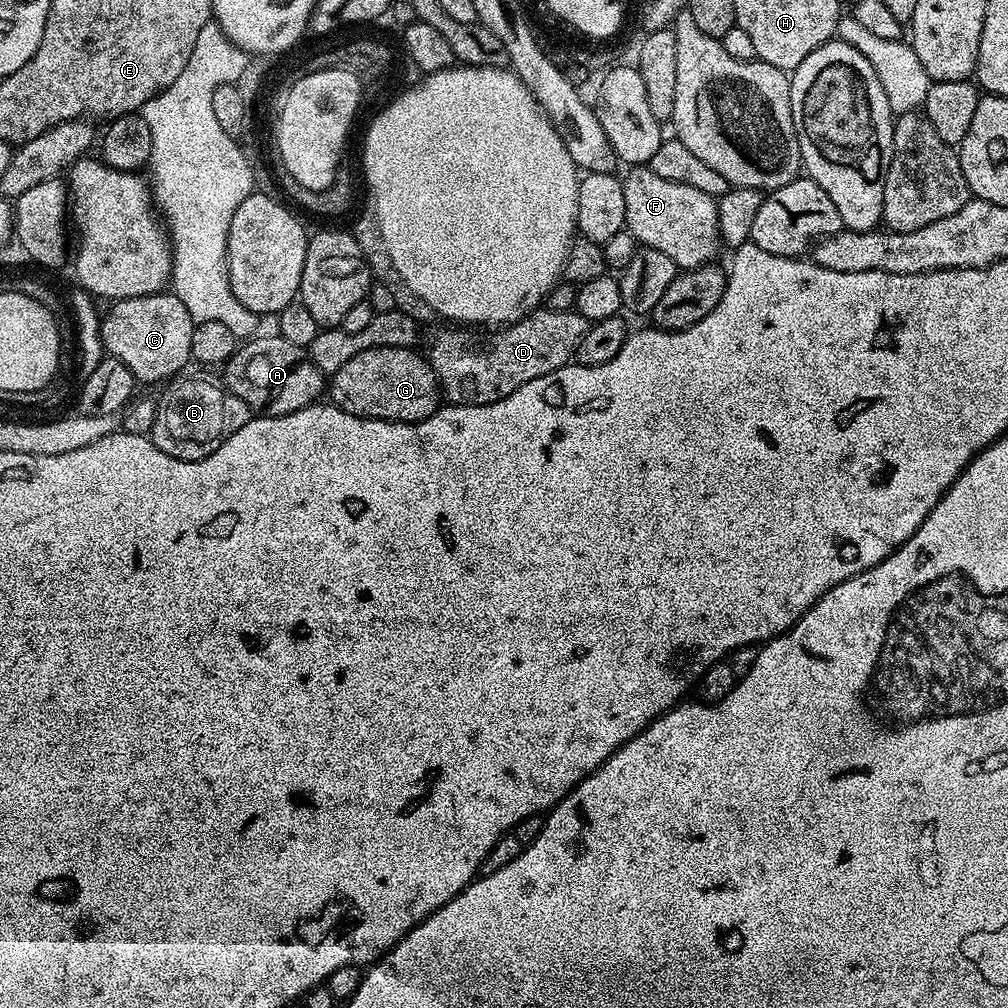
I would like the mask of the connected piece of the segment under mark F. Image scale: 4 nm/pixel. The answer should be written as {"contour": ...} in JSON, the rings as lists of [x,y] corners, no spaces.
{"contour":[[[632,166],[625,172],[628,173],[622,176],[626,198],[624,228],[634,237],[637,245],[662,250],[662,254],[666,254],[666,258],[670,258],[680,270],[697,268],[717,259],[716,251],[722,248],[722,241],[716,213],[718,204],[713,197],[702,194],[702,190],[694,190],[694,186],[682,186],[682,182],[666,182],[666,178],[658,178],[658,174],[647,166]]]}

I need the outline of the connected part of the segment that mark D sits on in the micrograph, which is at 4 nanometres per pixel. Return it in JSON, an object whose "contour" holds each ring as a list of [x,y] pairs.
{"contour":[[[537,310],[503,330],[472,331],[464,326],[448,326],[433,338],[426,359],[448,404],[489,404],[514,394],[518,386],[526,386],[534,378],[563,368],[575,357],[576,344],[586,334],[589,323],[575,310]]]}

